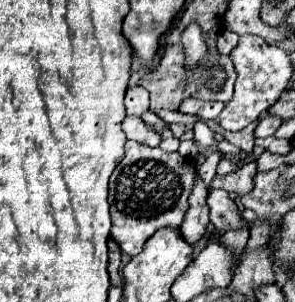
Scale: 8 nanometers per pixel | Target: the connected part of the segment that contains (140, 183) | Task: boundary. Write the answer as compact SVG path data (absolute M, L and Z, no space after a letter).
M127 141L125 157L115 167L109 183L109 203L113 229L111 237L117 241L121 251L129 257L137 255L157 229L179 227L189 209L189 195L195 179L195 169L185 157L175 153L165 153L159 147L149 147L145 143Z

